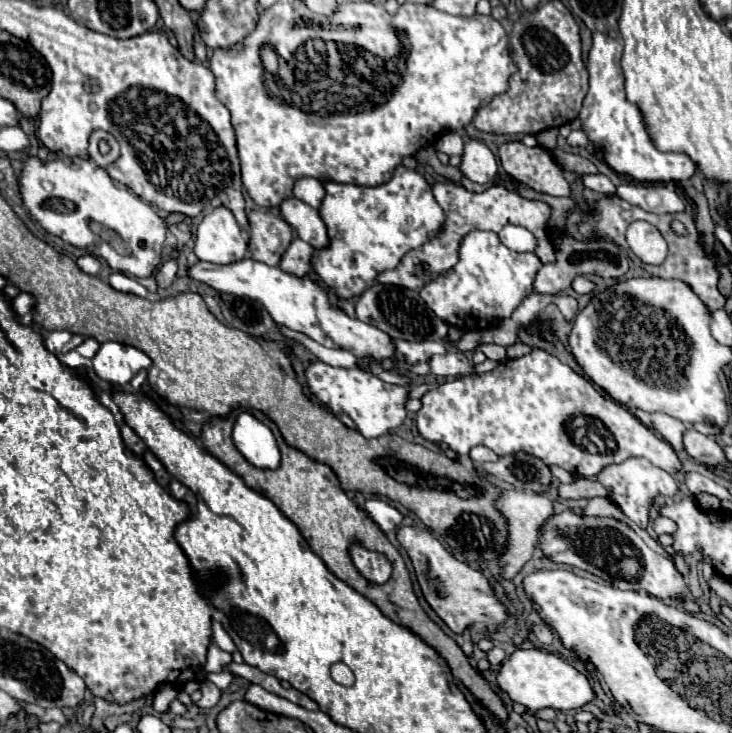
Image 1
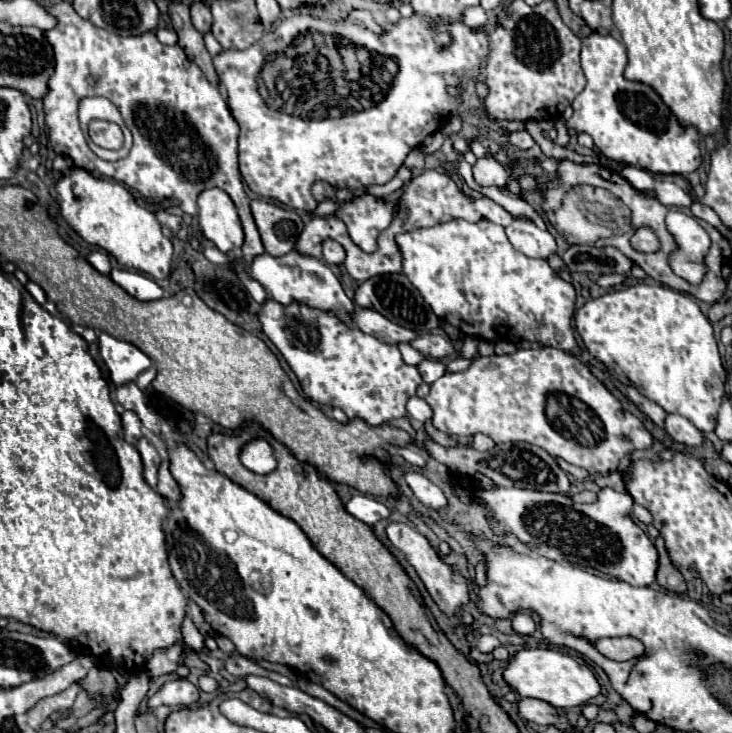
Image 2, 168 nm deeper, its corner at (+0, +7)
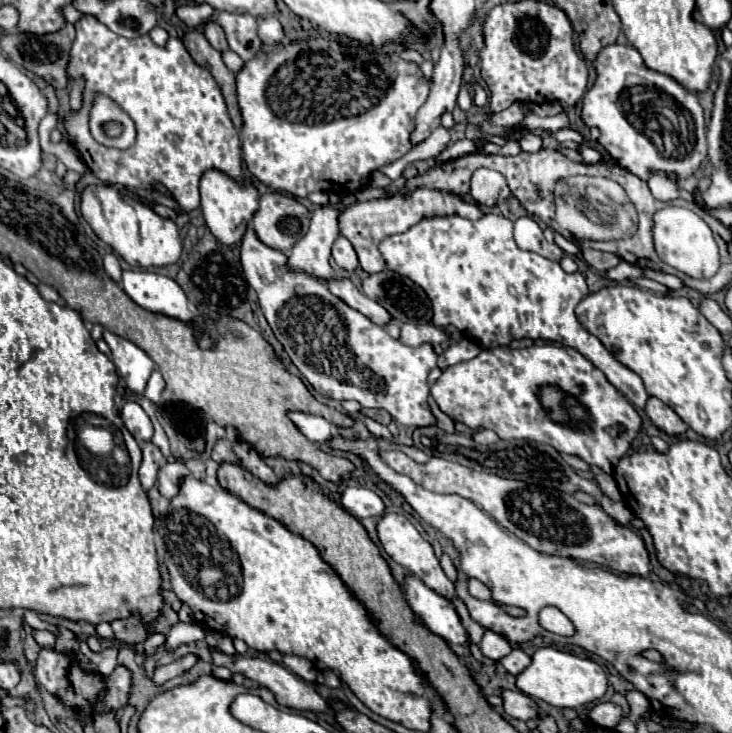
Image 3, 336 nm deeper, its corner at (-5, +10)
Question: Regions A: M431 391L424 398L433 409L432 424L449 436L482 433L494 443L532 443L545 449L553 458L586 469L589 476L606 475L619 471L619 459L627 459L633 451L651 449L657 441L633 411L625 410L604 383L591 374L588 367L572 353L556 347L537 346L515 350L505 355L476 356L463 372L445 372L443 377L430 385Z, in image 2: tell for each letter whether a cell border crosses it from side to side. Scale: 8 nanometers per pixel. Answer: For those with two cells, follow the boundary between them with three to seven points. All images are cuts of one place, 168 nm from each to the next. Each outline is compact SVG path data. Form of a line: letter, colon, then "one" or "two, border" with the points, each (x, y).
A: one

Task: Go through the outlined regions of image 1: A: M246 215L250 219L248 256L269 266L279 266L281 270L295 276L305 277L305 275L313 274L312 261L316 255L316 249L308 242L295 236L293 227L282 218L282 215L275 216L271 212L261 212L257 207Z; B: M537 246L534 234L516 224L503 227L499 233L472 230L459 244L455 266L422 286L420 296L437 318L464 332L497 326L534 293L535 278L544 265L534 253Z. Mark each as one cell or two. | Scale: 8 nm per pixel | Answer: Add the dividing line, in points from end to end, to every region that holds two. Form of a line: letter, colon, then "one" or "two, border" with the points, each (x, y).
A: two, border (295, 236), (280, 257), (279, 265)
B: two, border (498, 233), (498, 238), (510, 249), (533, 253)

